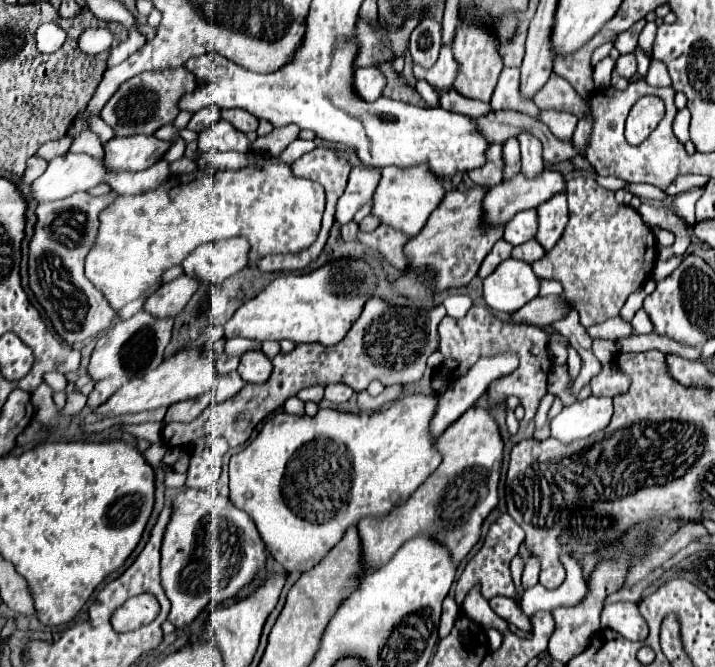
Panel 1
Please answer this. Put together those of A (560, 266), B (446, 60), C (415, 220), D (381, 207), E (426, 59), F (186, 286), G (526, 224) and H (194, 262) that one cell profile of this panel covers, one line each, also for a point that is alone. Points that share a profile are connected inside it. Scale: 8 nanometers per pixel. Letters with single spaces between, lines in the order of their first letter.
A
B
C D
E
F
G
H

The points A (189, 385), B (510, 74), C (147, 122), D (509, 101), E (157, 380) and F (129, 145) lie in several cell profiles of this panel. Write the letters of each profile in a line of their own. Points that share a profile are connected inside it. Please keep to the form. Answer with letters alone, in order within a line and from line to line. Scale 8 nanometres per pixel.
A E
B D
C
F

